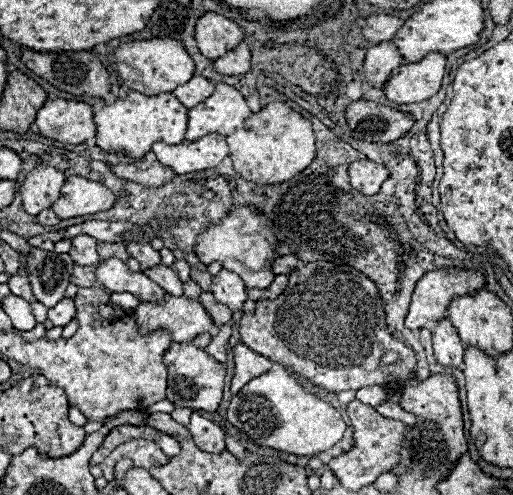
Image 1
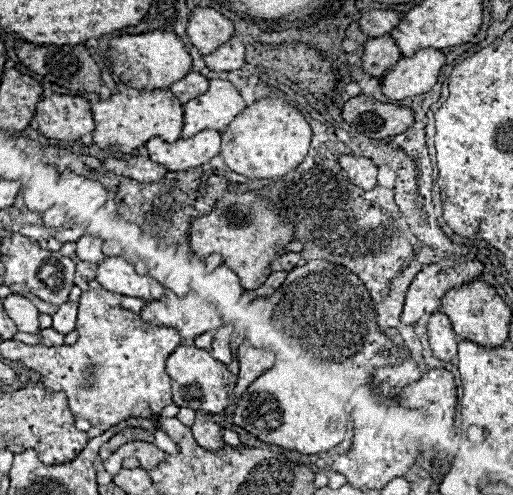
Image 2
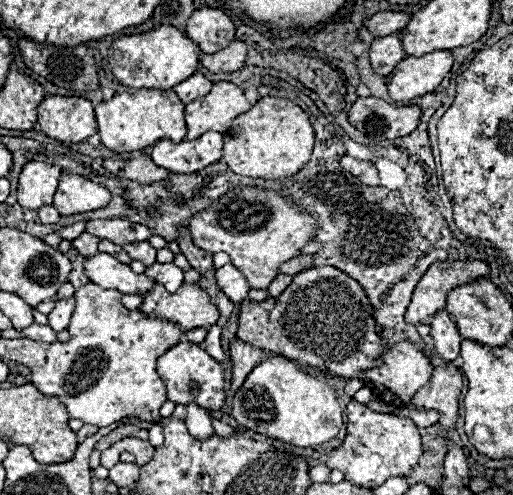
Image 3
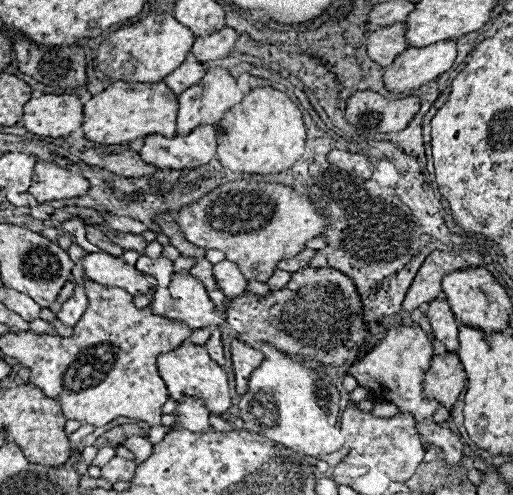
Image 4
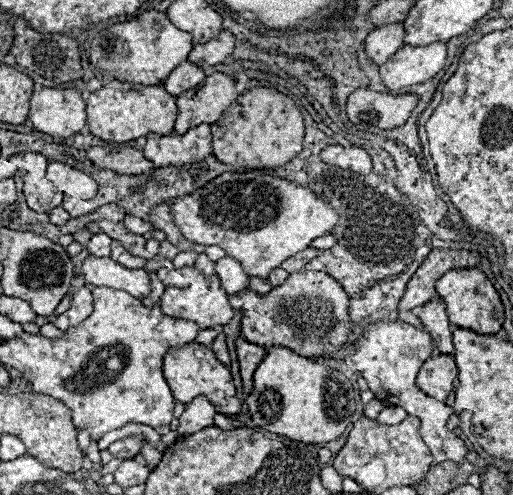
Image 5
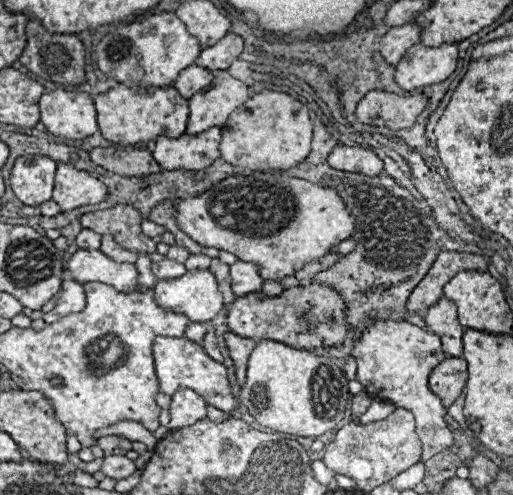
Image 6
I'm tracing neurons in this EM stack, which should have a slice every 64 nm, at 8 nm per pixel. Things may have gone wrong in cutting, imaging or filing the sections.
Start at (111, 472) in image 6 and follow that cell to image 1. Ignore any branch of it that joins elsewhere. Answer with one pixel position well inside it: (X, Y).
(138, 482)

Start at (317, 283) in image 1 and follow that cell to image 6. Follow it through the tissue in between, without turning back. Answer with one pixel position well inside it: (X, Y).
(303, 317)

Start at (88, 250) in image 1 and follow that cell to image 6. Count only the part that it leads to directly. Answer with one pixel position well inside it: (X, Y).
(88, 239)

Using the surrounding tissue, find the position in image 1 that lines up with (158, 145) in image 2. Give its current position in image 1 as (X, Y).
(162, 148)

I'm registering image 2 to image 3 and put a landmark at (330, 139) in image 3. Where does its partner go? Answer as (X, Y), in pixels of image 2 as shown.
(326, 136)

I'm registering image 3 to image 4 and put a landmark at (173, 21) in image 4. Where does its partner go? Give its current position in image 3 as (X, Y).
(181, 32)

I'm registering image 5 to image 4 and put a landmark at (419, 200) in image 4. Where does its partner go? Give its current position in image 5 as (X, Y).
(418, 198)

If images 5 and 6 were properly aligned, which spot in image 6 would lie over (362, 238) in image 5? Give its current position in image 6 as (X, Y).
(372, 243)

